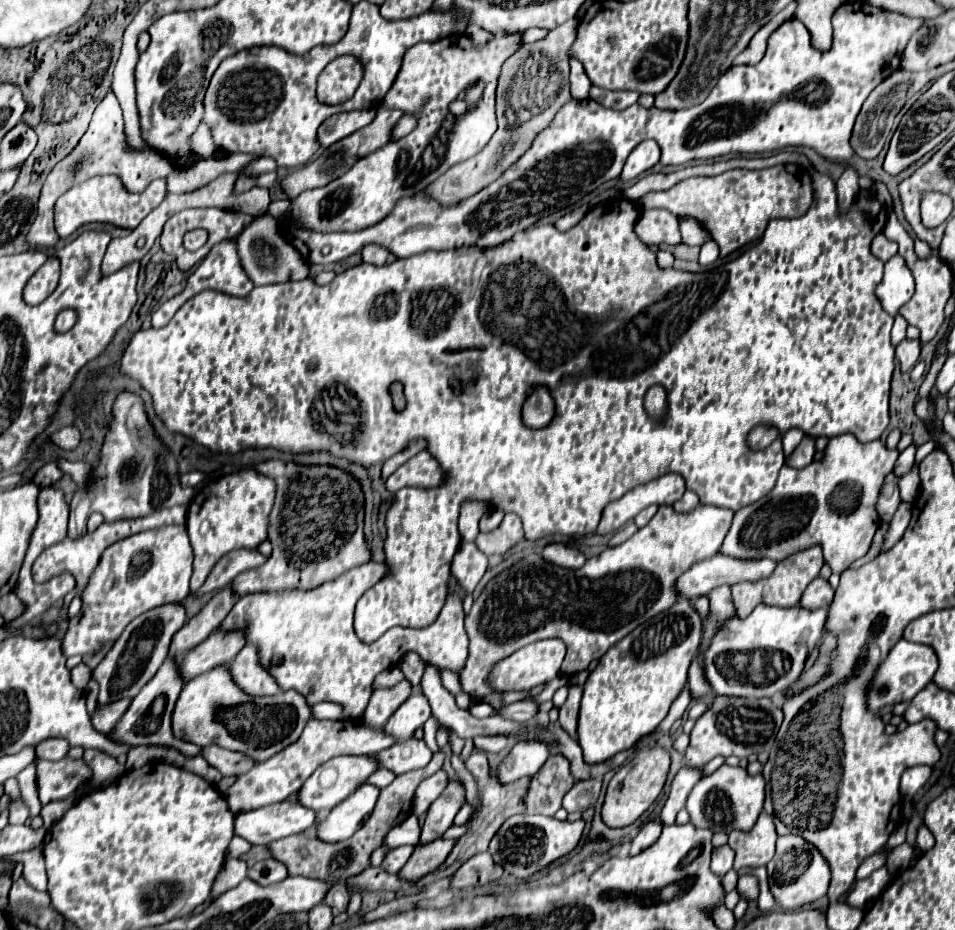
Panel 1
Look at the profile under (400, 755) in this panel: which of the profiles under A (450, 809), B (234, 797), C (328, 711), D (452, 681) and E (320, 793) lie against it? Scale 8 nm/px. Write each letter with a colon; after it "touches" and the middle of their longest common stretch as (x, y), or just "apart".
A: apart
B: touches (385, 748)
C: apart
D: apart
E: touches (377, 760)

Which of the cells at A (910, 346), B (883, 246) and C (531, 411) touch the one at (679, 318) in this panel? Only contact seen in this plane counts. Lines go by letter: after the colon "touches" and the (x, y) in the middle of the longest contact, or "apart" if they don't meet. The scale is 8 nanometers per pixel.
A: touches (894, 352)
B: touches (871, 250)
C: touches (527, 398)

